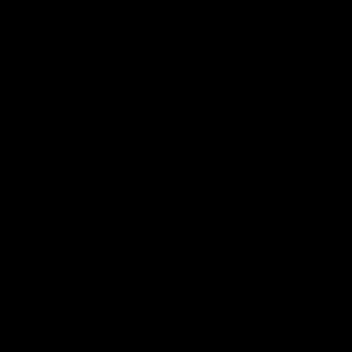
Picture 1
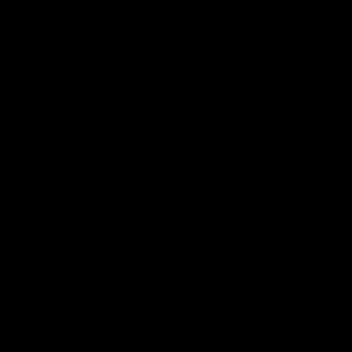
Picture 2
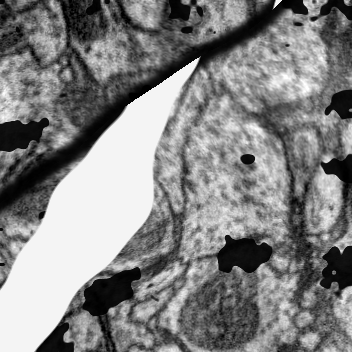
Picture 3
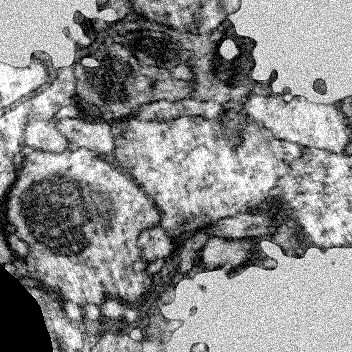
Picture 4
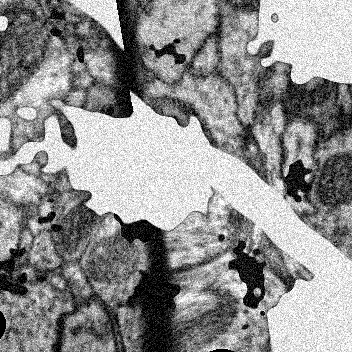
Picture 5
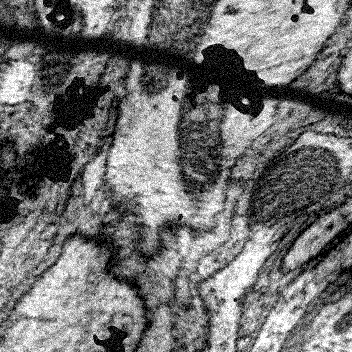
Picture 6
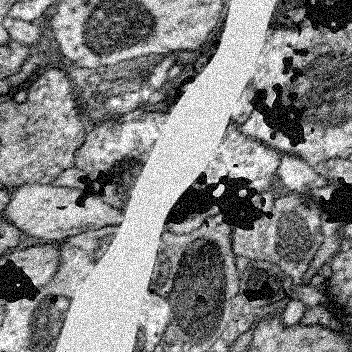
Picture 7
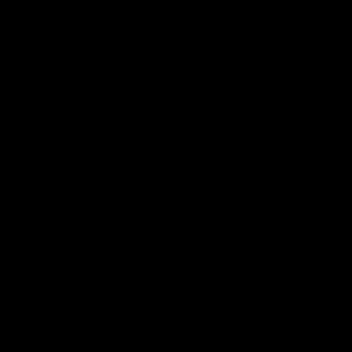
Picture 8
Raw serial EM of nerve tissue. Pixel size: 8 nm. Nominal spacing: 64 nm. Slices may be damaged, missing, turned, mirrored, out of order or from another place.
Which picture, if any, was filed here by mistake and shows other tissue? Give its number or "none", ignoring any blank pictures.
6

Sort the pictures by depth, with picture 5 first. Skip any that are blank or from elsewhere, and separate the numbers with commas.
5, 7, 4, 3

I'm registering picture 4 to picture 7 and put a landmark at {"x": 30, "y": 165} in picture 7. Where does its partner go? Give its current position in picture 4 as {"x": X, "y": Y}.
{"x": 344, "y": 170}

